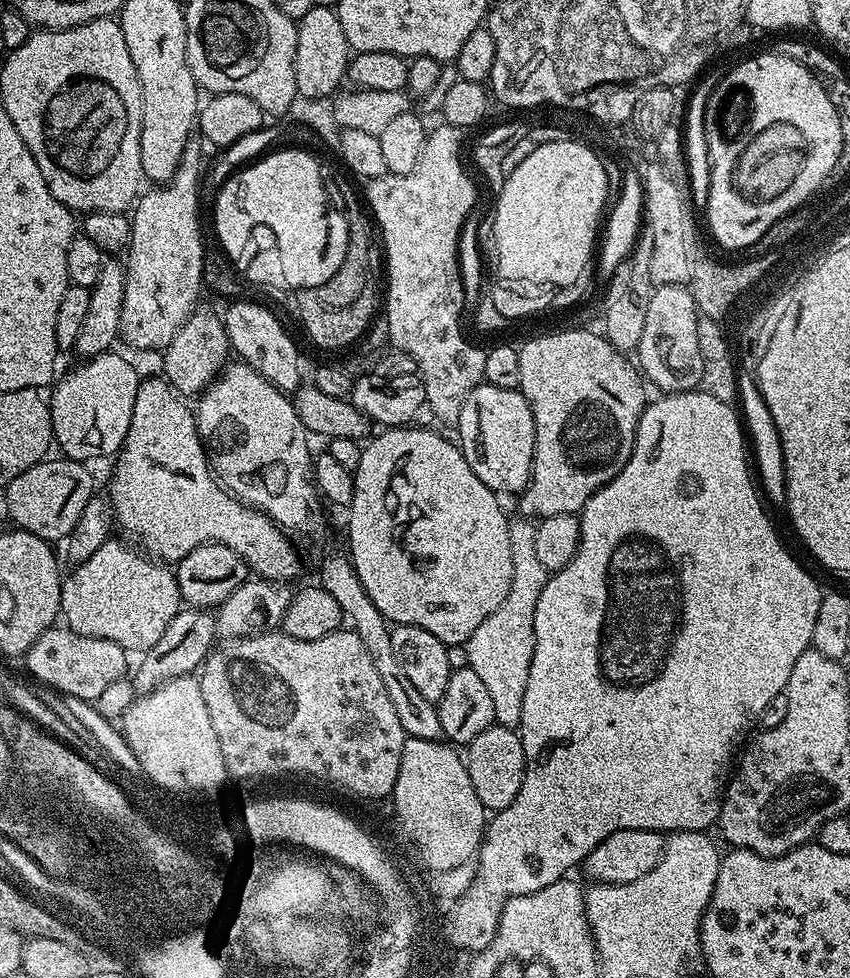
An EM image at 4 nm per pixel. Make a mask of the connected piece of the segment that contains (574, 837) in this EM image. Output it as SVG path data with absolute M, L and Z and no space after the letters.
M712 390L702 391L664 394L659 397L661 400L656 400L653 404L651 401L645 407L638 422L634 450L626 466L584 503L578 513L578 550L565 568L549 575L538 598L538 610L534 610L534 658L530 662L530 678L526 680L522 718L518 725L524 751L522 790L518 790L518 798L514 798L508 808L495 813L487 821L478 859L474 864L476 877L466 894L459 896L449 907L452 909L448 912L448 925L444 932L448 935L447 943L453 949L470 953L486 950L499 930L499 916L503 914L507 900L515 896L529 896L542 890L542 886L550 886L550 882L565 879L575 864L576 867L583 865L594 846L618 830L637 828L671 834L704 832L711 824L713 827L720 819L724 790L734 768L732 751L745 743L744 735L751 730L752 723L755 725L759 721L762 710L766 710L770 701L781 696L787 689L794 662L802 658L812 643L822 588L788 553L787 546L780 541L780 536L764 509L765 501L758 491L750 467L745 425L737 409L732 409L724 401L727 399L723 395Z

